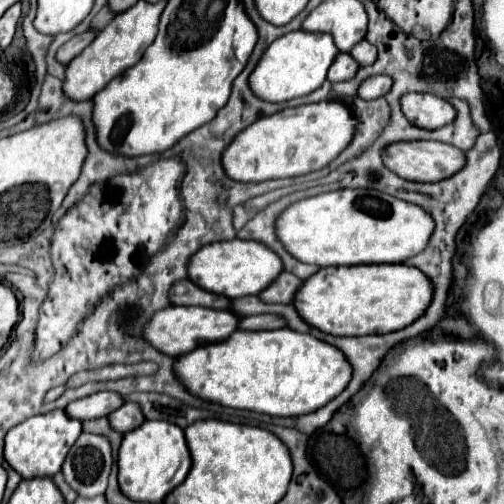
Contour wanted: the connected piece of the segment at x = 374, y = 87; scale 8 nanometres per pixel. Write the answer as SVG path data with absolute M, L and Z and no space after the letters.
M374 75L374 77L368 77L360 85L358 95L362 99L378 99L378 97L384 97L392 89L392 85L394 85L392 77L388 77L388 75Z

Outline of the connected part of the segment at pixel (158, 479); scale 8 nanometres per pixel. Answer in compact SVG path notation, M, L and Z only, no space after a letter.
M144 421L138 429L124 435L118 451L118 483L122 493L132 501L160 503L176 489L192 467L192 455L184 431L170 421Z

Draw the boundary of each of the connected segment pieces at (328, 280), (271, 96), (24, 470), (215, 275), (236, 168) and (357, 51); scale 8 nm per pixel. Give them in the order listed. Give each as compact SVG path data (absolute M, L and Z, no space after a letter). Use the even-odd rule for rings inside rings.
M404 263L322 267L304 281L294 297L304 321L326 333L338 335L374 335L392 333L412 325L430 307L434 283L418 267ZM298 299L298 303L296 303Z
M292 31L278 37L262 55L256 69L250 75L250 87L264 101L284 103L294 97L308 95L322 87L326 81L326 73L338 55L338 47L330 33L310 33L310 31Z
M54 409L42 415L34 415L6 433L4 459L8 465L22 475L22 479L32 477L52 477L60 471L68 449L74 445L78 435L82 433L82 421L66 415L64 409Z
M232 239L204 245L198 253L194 253L190 259L190 281L202 289L210 289L212 293L238 299L246 295L260 295L282 273L282 269L282 259L264 243Z
M320 101L284 109L258 119L246 131L238 133L222 155L222 165L230 179L242 183L306 175L334 161L350 145L350 139L354 139L356 125L354 113L342 101Z
M360 41L350 53L354 57L358 57L360 65L372 65L378 59L378 49L372 43L368 43L368 41Z

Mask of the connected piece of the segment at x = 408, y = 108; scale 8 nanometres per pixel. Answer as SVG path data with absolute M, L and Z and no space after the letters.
M408 93L402 97L404 115L422 129L438 129L456 119L456 109L432 93Z

